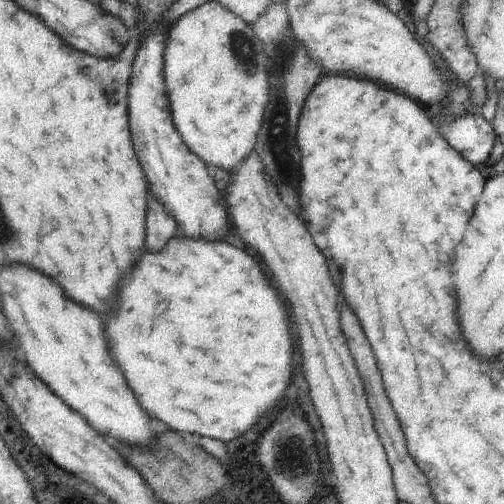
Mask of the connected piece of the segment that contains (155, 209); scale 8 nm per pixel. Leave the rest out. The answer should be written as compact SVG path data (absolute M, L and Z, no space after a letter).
M147 194L147 238L145 238L145 246L151 252L161 252L171 238L175 238L179 234L177 226L173 224L173 220L167 216L167 212L163 212L161 204L155 200L155 196Z

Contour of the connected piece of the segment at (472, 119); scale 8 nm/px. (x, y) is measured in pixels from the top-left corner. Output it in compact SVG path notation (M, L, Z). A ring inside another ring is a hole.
M481 114L453 120L443 118L437 128L459 156L463 156L471 166L487 170L487 160L493 152L497 136L493 126Z

